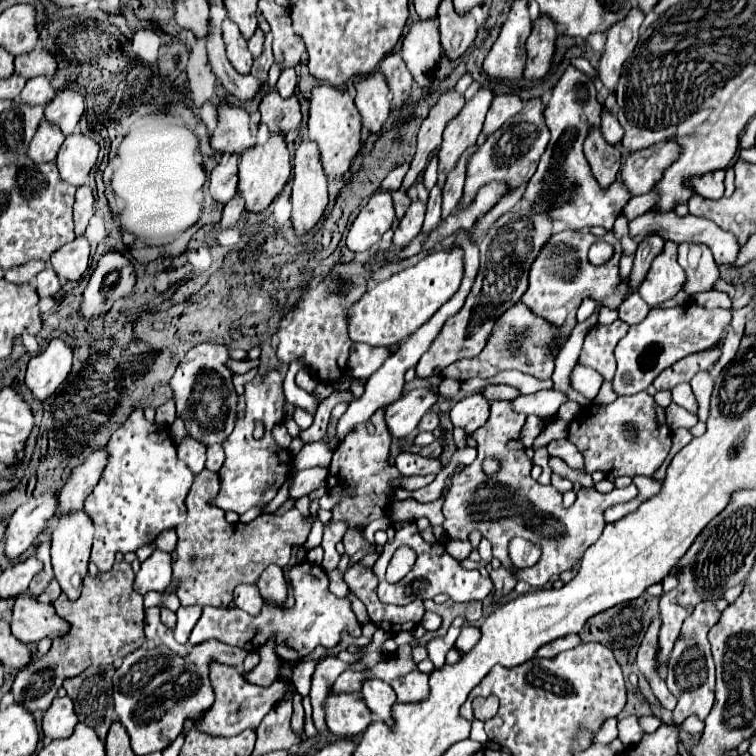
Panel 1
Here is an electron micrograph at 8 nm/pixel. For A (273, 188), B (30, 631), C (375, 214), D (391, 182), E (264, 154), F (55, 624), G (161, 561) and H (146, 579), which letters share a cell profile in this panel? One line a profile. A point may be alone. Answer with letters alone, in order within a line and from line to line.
A E
B F
C
D
G H

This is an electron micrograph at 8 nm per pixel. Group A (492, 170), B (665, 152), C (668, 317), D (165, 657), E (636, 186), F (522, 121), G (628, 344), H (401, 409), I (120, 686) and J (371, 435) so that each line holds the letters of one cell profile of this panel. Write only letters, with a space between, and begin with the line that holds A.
A F
B E
C G
D I
H
J

